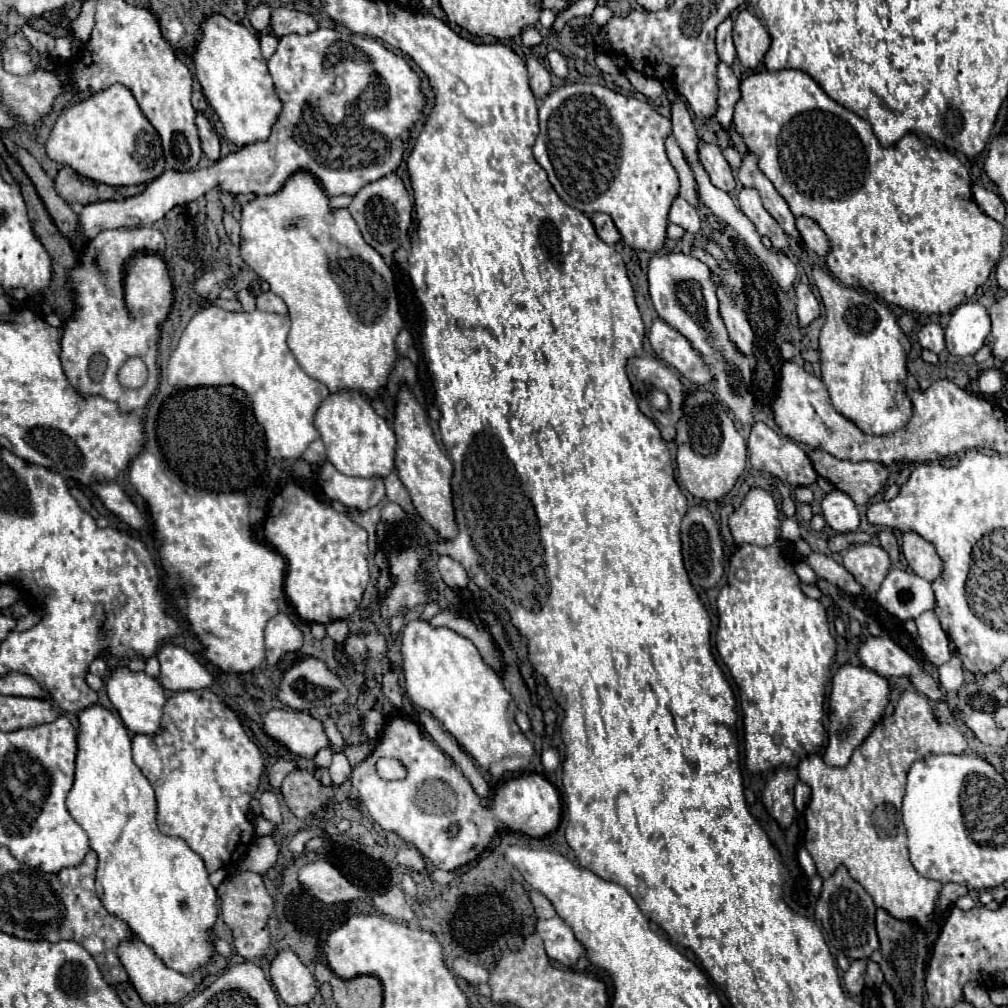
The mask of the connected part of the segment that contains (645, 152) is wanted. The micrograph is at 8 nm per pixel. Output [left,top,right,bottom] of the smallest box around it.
[535,83,679,253]

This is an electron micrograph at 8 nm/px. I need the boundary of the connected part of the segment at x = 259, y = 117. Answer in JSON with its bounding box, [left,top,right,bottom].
[191,15,281,147]

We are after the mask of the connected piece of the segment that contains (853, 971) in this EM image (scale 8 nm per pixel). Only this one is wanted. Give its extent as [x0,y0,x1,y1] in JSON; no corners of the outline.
[843,961,867,995]

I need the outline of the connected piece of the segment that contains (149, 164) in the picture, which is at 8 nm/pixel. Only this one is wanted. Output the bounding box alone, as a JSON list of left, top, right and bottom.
[47,83,165,187]

